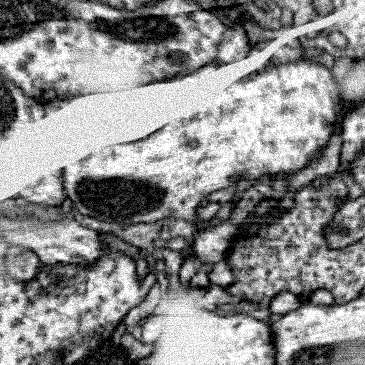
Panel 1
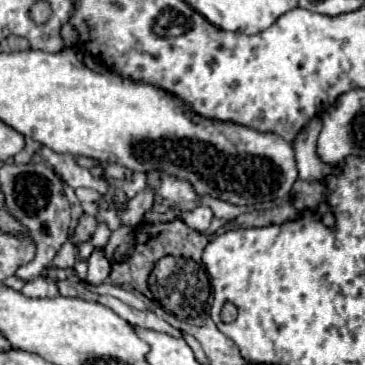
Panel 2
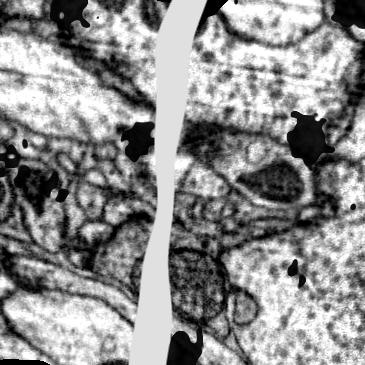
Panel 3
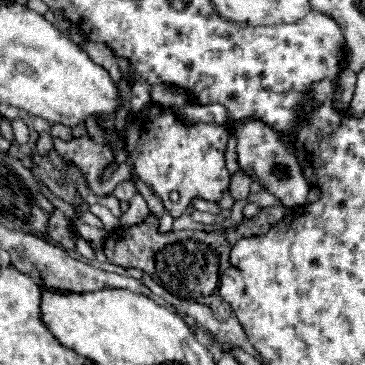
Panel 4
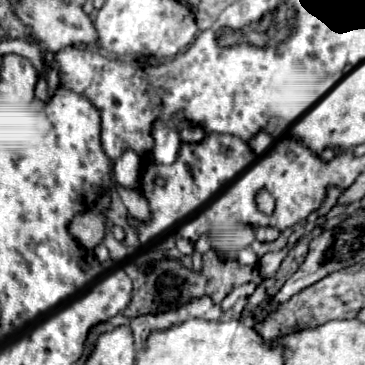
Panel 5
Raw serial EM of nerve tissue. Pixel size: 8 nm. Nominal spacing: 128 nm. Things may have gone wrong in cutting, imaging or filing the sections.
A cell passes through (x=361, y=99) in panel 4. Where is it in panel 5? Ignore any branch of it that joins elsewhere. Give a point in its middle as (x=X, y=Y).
(x=16, y=88)

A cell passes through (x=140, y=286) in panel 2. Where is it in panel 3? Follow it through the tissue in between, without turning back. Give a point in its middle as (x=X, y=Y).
(x=115, y=257)

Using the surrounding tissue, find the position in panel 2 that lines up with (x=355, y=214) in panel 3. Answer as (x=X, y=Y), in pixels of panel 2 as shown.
(x=333, y=204)

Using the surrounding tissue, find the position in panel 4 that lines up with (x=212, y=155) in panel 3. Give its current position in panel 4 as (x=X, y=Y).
(x=207, y=140)

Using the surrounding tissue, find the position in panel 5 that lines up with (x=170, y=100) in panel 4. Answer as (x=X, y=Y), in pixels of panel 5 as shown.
(x=218, y=144)

